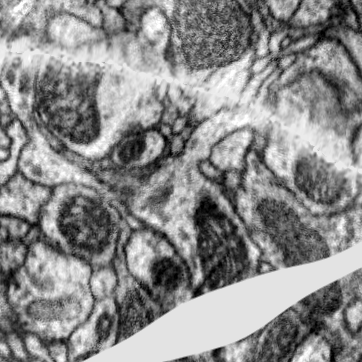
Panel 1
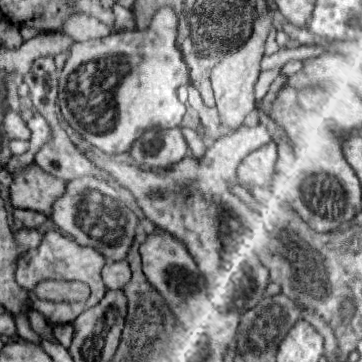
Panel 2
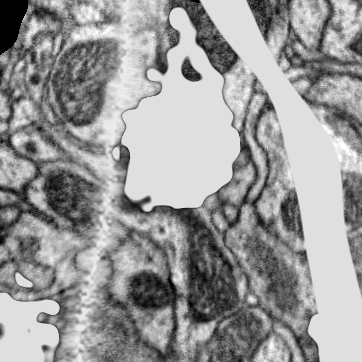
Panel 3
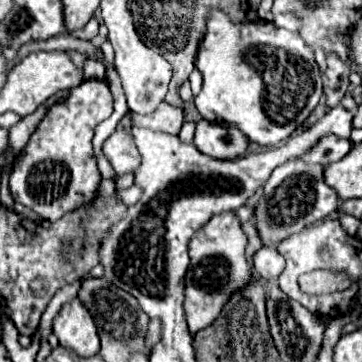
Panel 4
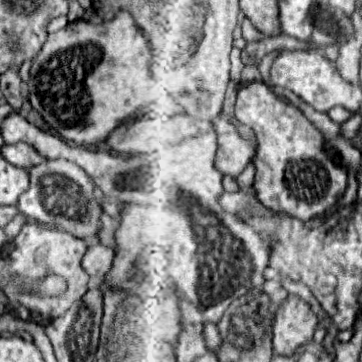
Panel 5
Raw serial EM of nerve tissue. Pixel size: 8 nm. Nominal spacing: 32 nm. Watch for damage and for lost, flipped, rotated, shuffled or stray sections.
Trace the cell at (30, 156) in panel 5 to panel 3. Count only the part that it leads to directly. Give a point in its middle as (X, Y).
(30, 144)

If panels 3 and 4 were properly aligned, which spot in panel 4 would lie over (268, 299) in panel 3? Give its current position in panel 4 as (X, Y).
(82, 268)

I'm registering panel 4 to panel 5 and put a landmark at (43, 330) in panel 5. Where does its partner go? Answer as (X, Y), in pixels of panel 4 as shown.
(327, 326)

